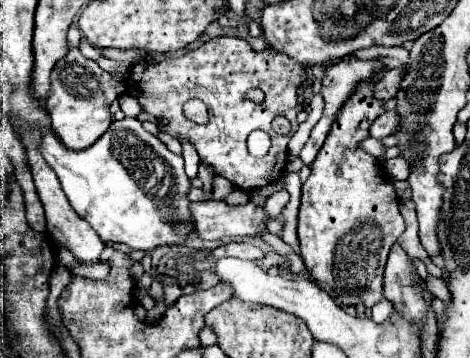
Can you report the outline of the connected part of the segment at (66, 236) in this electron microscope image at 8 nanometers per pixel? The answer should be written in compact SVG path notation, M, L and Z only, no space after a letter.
M34 129L34 133L22 133L20 139L22 139L22 145L26 147L26 157L28 157L28 165L32 169L32 175L34 175L36 191L38 191L38 197L40 197L44 211L46 211L48 233L82 263L86 263L86 265L96 263L102 249L104 249L104 243L98 237L98 233L94 233L94 229L90 229L90 225L86 225L86 221L82 221L82 217L78 217L78 213L74 213L74 209L70 209L70 203L66 201L62 187L58 185L58 177L54 177L54 171L50 169L50 165L46 165L46 161L42 161L42 153L38 153L38 129Z

